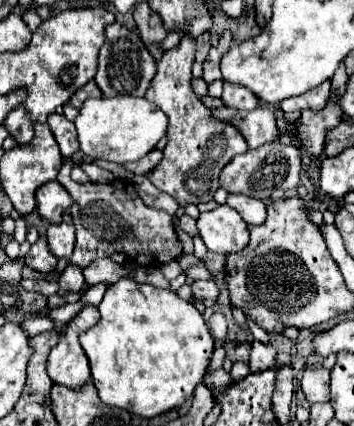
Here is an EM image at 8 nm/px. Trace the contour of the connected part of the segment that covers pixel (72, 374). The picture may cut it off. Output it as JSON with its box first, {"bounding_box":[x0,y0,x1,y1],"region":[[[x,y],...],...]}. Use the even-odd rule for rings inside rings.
{"bounding_box":[48,306,98,390],"region":[[[84,306],[82,312],[62,328],[60,342],[48,356],[48,376],[56,384],[78,390],[90,380],[90,366],[86,360],[86,352],[82,352],[78,336],[90,330],[98,320],[98,308]]]}

